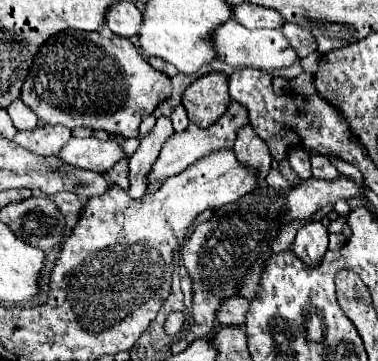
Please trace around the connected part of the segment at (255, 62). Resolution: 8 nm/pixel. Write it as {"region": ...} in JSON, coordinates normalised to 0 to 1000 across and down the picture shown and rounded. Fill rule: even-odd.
{"region":[[[603,55],[598,66],[577,72],[561,89],[556,116],[571,139],[571,161],[624,188],[661,183],[683,194],[725,194],[725,188],[757,188],[788,161],[741,83],[656,83],[635,72],[624,55]]]}

